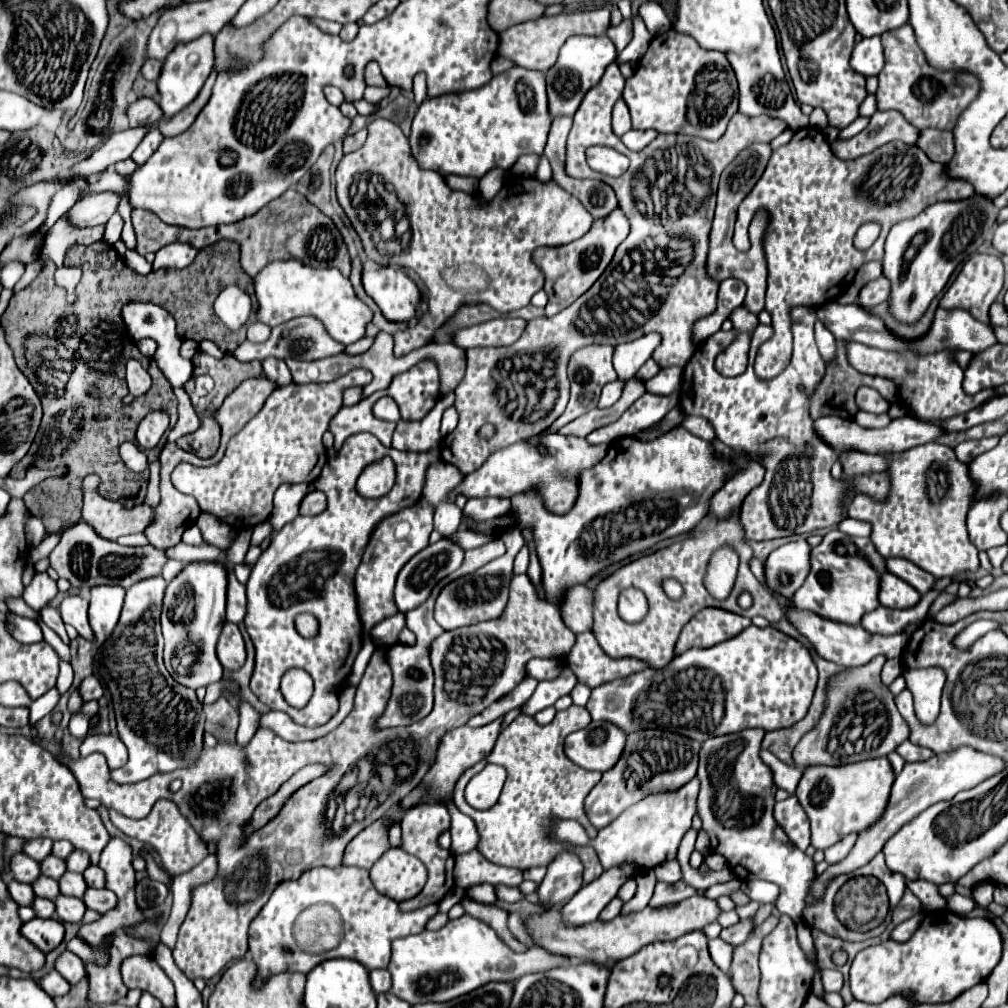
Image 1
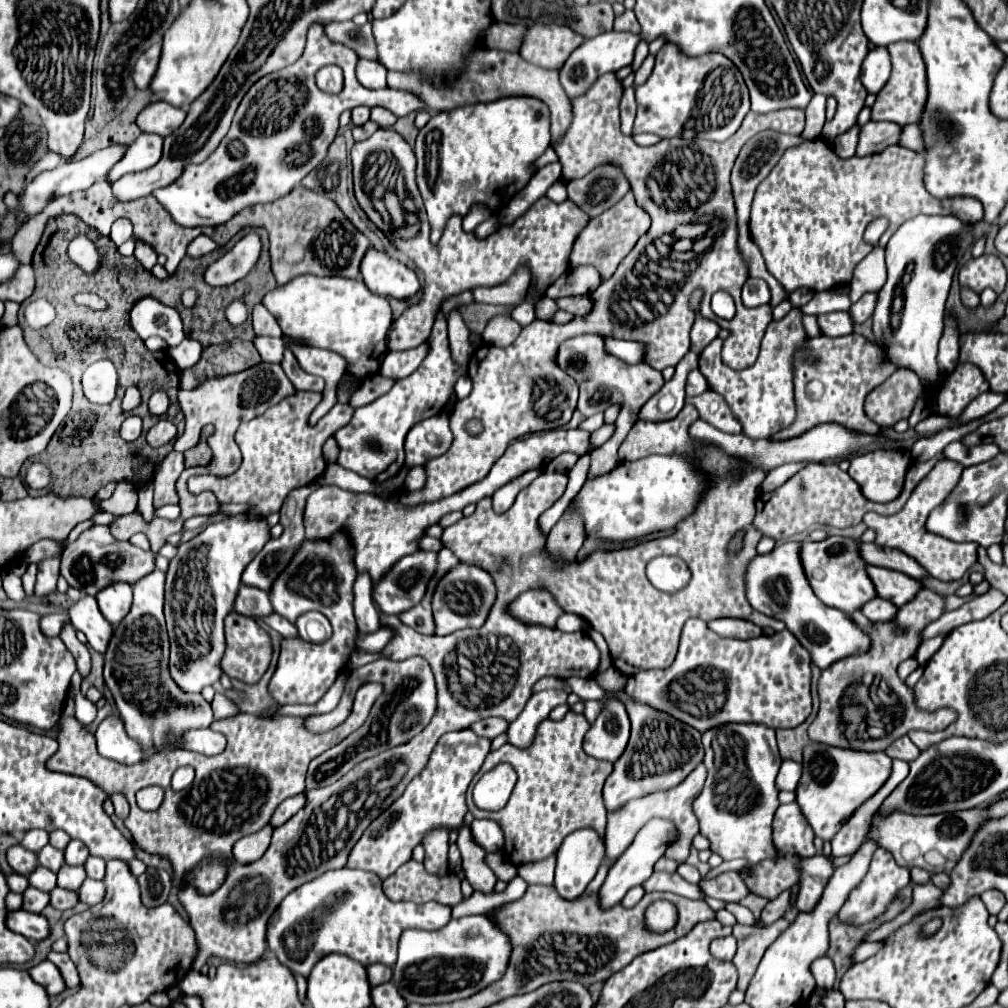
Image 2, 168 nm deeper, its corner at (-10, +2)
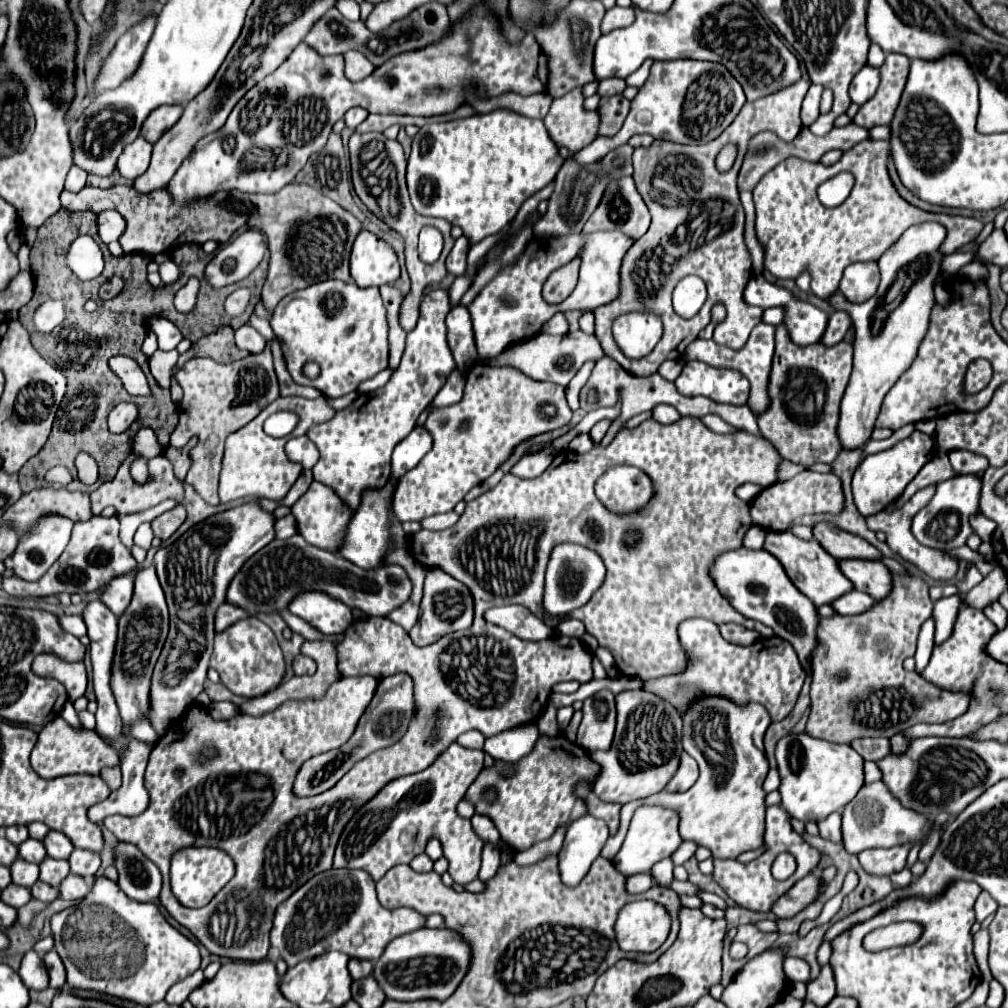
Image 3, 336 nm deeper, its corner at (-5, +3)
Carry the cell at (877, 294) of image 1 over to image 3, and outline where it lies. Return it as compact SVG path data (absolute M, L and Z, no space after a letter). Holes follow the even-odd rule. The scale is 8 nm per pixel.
M837 310L835 314L829 316L829 322L827 322L827 328L823 332L823 340L819 340L823 346L835 346L837 342L841 342L845 338L845 332L849 330L851 326L851 318L847 312L843 310Z

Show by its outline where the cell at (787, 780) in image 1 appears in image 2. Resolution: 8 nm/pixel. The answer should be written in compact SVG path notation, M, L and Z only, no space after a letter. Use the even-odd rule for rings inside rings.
M792 759L782 761L782 767L780 767L780 773L778 773L778 779L776 779L776 785L778 785L780 791L794 791L798 787L800 767L802 765L792 761Z

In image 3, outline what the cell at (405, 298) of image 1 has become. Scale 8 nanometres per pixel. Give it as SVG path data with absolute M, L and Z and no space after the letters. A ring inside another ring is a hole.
M361 230L351 248L351 278L359 288L393 284L399 278L395 250L369 230Z

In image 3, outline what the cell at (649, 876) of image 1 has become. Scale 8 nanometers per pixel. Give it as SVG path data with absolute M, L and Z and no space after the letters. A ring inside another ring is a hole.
M683 842L683 844L671 854L671 858L673 858L675 864L685 864L685 862L695 854L695 850L697 850L695 842Z

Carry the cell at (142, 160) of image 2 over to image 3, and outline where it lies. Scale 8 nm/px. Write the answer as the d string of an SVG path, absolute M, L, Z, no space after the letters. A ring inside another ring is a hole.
M139 136L135 142L127 144L123 154L119 156L119 174L127 180L139 178L147 168L149 168L149 158L151 158L151 144Z

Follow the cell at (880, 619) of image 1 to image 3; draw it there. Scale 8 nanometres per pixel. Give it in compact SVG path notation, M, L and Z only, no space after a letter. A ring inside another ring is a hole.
M851 590L847 594L843 594L843 598L837 598L831 608L837 612L837 614L861 614L865 610L869 610L871 606L875 604L875 600L869 596L869 594L863 594L859 590Z

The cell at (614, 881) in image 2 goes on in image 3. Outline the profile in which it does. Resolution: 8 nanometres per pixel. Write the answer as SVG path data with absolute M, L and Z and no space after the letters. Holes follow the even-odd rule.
M639 806L631 818L631 826L625 842L617 852L617 856L613 858L615 868L623 876L633 876L633 874L651 870L655 862L659 862L661 858L667 858L683 842L677 826L679 826L679 814L675 814L675 810L669 810L663 806Z

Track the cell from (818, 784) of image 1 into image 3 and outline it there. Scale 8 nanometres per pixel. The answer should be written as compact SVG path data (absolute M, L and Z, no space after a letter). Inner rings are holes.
M787 734L775 746L775 760L781 778L781 806L801 822L819 822L831 812L841 810L855 798L859 788L863 786L863 758L847 744L831 744L827 740L817 740L809 734Z

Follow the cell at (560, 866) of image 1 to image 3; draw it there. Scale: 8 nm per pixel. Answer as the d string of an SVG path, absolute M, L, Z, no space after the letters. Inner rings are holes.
M585 814L583 818L571 822L563 848L559 852L559 872L563 884L573 888L583 880L607 838L607 824L599 818Z

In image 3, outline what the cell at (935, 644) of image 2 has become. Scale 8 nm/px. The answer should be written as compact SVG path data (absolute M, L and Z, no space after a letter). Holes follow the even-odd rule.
M959 596L941 598L933 606L933 620L935 620L935 644L941 644L941 640L949 638L953 632L953 624L959 612Z

